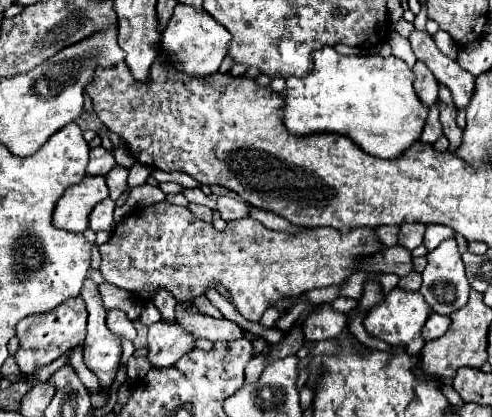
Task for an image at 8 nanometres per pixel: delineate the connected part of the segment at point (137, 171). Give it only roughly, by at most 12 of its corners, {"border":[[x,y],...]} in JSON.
{"border":[[135,162],[129,170],[129,186],[147,182],[149,166]]}

